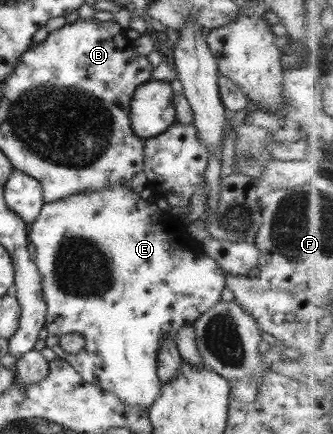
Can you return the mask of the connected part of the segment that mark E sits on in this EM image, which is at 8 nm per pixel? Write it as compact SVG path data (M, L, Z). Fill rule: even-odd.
M113 184L96 190L76 192L71 196L65 196L61 200L51 200L43 203L35 220L28 226L28 241L34 244L34 263L41 277L41 296L45 302L46 316L44 327L47 329L45 346L56 355L56 359L68 363L77 375L93 386L102 388L115 395L117 399L132 407L149 408L150 404L157 398L160 380L155 375L155 354L163 338L175 340L177 330L183 328L183 324L193 324L203 312L207 312L215 302L220 300L221 291L224 286L223 271L218 264L203 252L193 239L182 239L175 232L171 232L169 225L170 214L159 208L156 202L149 202L141 199L139 194L133 192L127 184ZM75 333L84 340L84 347L77 354L67 354L59 348L59 338L65 334Z

